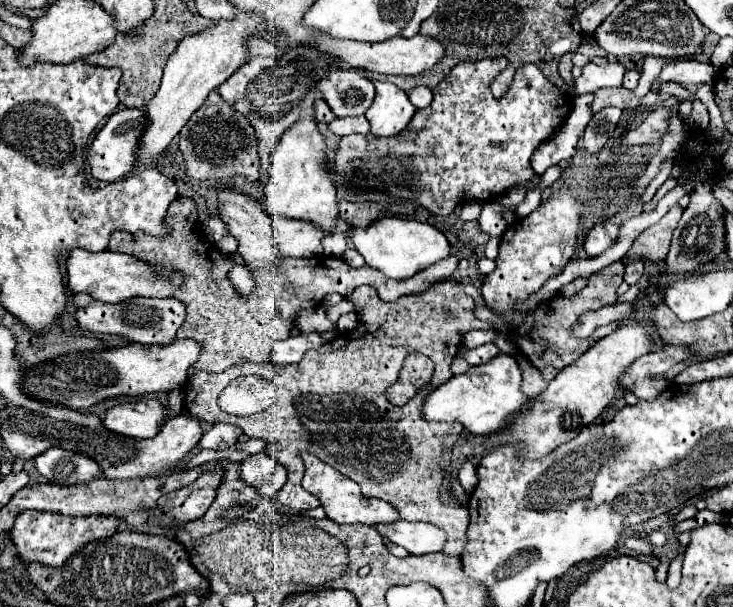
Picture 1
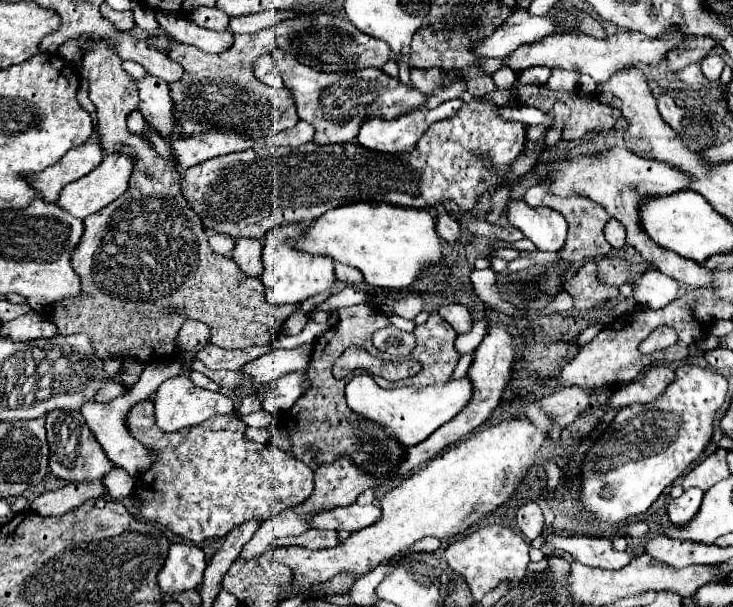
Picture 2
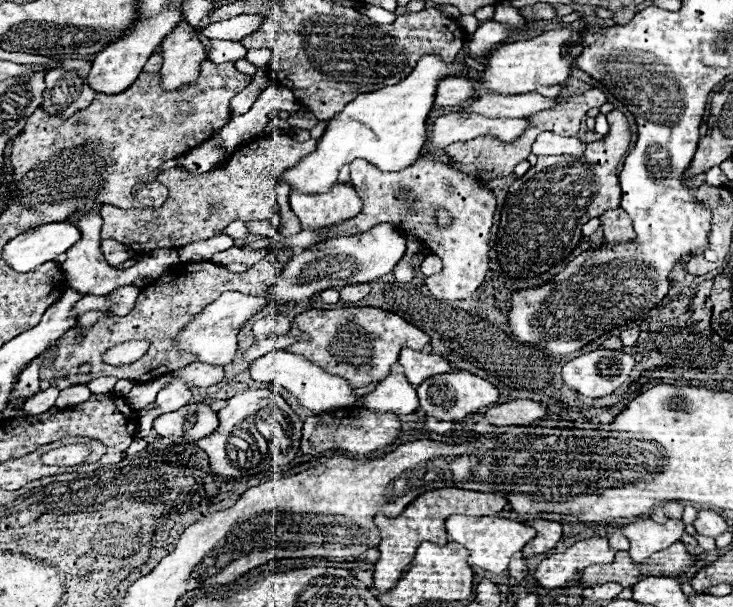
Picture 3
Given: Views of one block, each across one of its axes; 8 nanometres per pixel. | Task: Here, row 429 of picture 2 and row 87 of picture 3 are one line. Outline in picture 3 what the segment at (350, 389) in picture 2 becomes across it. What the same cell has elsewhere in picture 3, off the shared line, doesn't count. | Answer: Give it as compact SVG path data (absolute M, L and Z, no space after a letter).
M486 20L478 26L478 30L462 48L464 56L456 56L452 62L444 62L436 54L426 54L420 58L412 74L408 74L408 78L404 78L402 82L386 86L384 90L358 94L352 102L348 102L348 106L344 106L338 116L328 120L328 128L318 140L316 150L302 158L294 168L288 168L282 174L282 180L288 182L292 188L298 188L300 192L322 194L330 190L332 184L336 184L338 170L354 158L364 158L384 172L394 172L410 166L420 156L420 150L428 138L426 118L434 106L438 82L448 76L468 72L470 66L466 64L466 58L480 62L480 58L488 56L492 50L498 50L498 46L502 46L512 36L512 32L514 30L508 24Z

